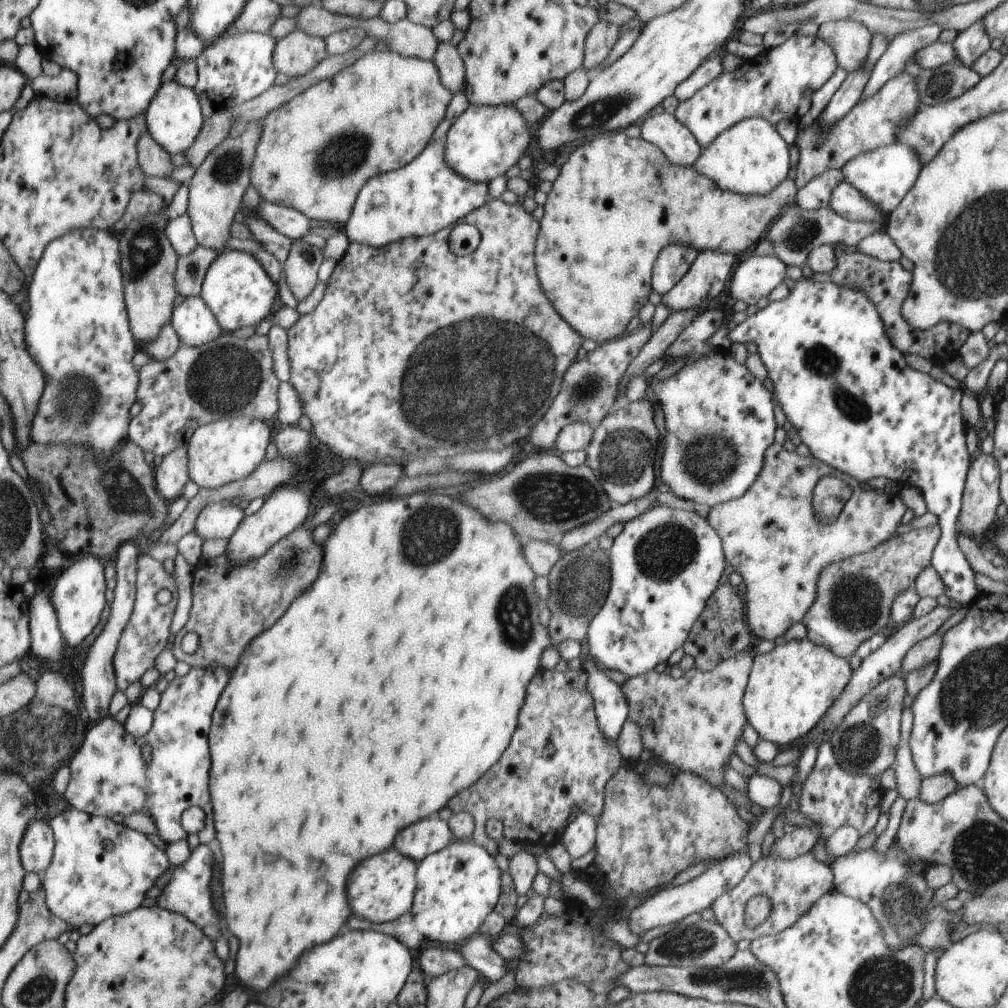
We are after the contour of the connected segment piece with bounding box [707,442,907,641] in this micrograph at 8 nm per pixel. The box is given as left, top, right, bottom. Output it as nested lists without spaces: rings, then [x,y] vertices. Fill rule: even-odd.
[[[774,442],[766,449],[764,466],[748,492],[740,498],[714,505],[710,509],[707,521],[720,535],[725,560],[742,576],[746,584],[743,595],[745,618],[754,636],[773,641],[778,636],[784,636],[790,626],[802,623],[808,608],[816,600],[816,580],[828,564],[846,560],[854,554],[870,552],[896,534],[907,509],[900,494],[864,489],[860,484],[855,478],[844,475],[812,455],[800,456],[796,451],[788,451],[782,444]],[[830,475],[846,481],[851,488],[851,495],[838,518],[826,526],[814,516],[812,494],[818,481]]]

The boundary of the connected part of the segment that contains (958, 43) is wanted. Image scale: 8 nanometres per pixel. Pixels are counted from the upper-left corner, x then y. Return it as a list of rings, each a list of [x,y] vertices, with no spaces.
[[[980,21],[966,31],[960,31],[953,43],[955,58],[966,67],[972,67],[990,48],[991,39]]]

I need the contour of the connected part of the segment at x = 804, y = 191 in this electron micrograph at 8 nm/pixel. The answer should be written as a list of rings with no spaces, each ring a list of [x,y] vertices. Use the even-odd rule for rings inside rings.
[[[829,170],[818,174],[805,187],[797,190],[797,207],[801,210],[816,210],[830,206],[830,196],[838,184],[844,182],[841,170]]]

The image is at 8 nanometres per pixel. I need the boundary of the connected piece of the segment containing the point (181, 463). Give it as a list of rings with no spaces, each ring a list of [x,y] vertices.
[[[186,447],[174,448],[169,455],[162,458],[162,462],[154,467],[156,490],[166,500],[176,500],[183,494],[182,488],[188,484],[188,460],[186,456]]]

